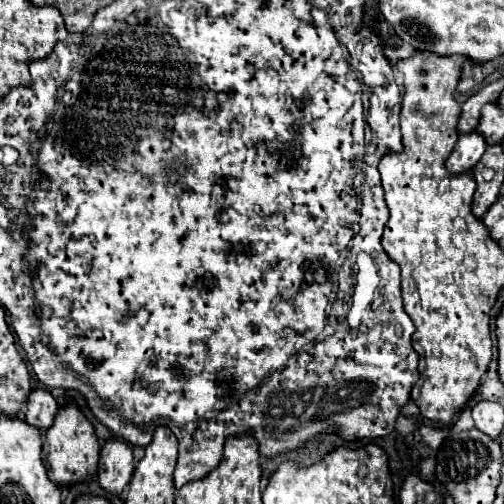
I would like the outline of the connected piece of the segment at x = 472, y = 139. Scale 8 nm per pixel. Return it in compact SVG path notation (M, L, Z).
M477 131L459 135L459 141L457 141L455 149L449 155L447 171L451 175L461 175L461 173L471 171L471 167L481 159L485 149L487 149L485 139Z

